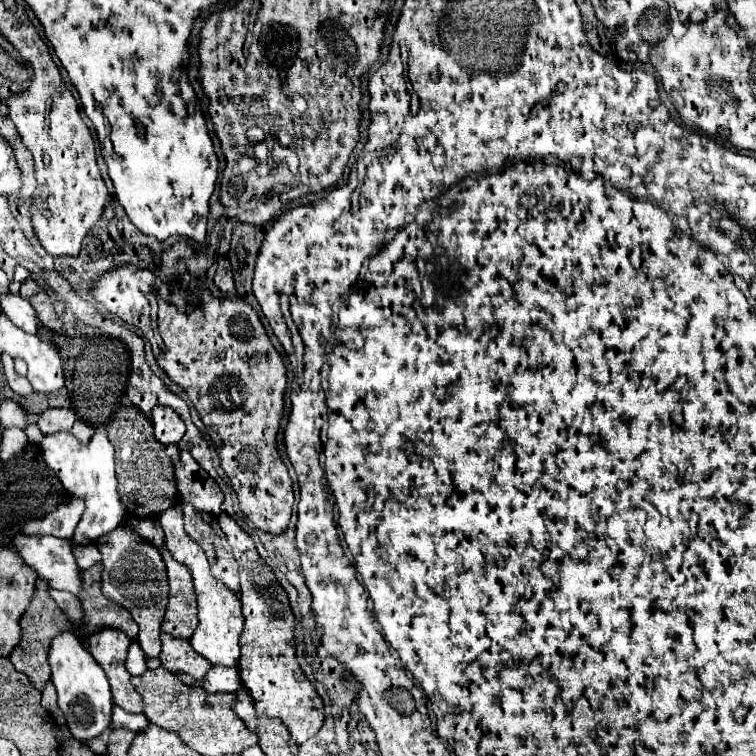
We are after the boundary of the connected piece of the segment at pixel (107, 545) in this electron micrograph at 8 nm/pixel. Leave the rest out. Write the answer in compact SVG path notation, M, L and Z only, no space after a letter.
M120 525L116 531L110 531L96 539L96 545L102 553L102 593L126 607L134 621L140 627L140 647L148 657L160 657L160 623L164 619L164 611L168 605L168 587L156 587L156 567L162 565L160 553L152 543L144 543L144 539L136 533L132 525Z

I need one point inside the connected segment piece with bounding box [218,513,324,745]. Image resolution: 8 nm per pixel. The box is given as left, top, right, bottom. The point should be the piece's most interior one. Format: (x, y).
(268, 668)

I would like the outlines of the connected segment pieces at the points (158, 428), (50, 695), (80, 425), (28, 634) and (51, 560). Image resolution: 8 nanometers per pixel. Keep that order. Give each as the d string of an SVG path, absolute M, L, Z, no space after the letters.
M154 407L152 409L152 423L154 423L156 439L164 445L178 443L186 431L184 421L170 407Z
M52 681L42 689L42 707L44 707L48 713L52 713L52 711L58 709L58 705L56 705L56 687L54 687Z
M78 419L76 423L74 423L74 427L72 427L72 433L80 439L80 441L90 441L90 437L96 433L96 429L92 427L92 425L88 425L88 423L84 423L82 419Z
M38 581L36 585L36 595L28 607L28 611L24 613L22 617L22 639L20 643L12 649L10 653L10 661L14 663L16 671L22 671L30 677L30 681L42 689L48 679L50 679L50 667L48 667L48 661L46 661L46 655L48 655L48 647L50 647L50 641L54 635L66 631L68 627L72 627L66 619L66 615L56 607L56 603L48 597L48 583L46 581Z
M16 535L16 547L22 559L50 583L54 589L64 589L74 595L80 595L82 579L76 557L72 555L72 541L58 537L34 537L34 535Z

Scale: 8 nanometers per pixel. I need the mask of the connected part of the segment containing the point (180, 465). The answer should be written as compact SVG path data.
M180 451L180 459L174 465L174 483L182 503L192 503L196 511L206 511L218 515L222 511L224 493L218 483L198 467L190 451Z

